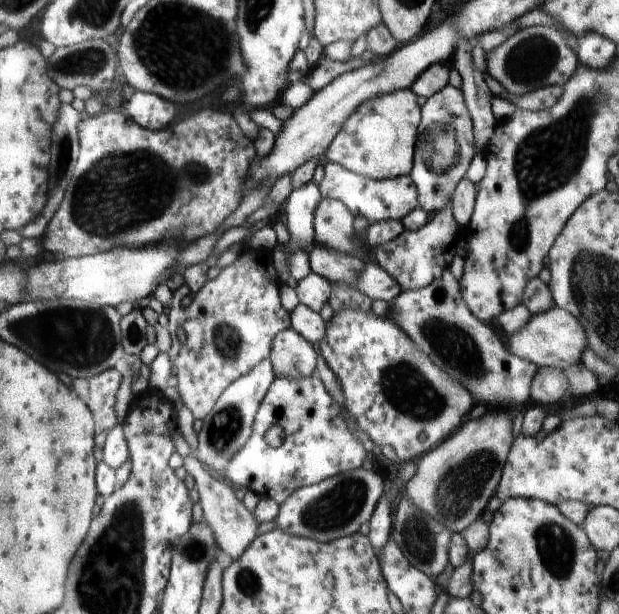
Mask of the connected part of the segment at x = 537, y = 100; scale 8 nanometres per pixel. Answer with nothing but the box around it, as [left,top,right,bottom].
[483,74,563,112]

